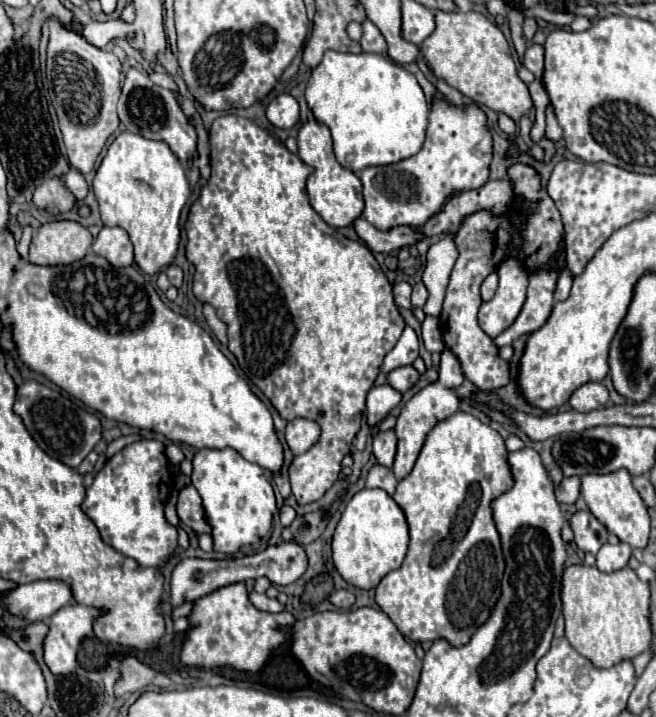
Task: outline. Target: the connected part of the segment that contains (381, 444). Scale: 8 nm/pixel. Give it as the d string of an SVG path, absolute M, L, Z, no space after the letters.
M377 432L377 436L373 438L373 454L377 464L391 468L395 462L395 452L397 452L397 438L395 432Z

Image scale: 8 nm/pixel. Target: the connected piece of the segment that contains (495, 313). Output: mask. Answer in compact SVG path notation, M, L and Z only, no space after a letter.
M513 258L505 260L497 268L497 274L499 288L493 300L483 302L483 308L479 310L479 326L491 338L515 322L527 298L527 272L519 262Z

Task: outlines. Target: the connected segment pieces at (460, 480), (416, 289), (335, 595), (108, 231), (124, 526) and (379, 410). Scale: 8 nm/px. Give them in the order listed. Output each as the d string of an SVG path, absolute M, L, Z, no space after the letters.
M459 410L429 432L411 474L399 482L393 500L403 508L409 524L409 552L401 568L389 572L379 582L375 600L407 640L447 640L455 648L465 646L495 608L501 594L505 558L491 514L491 502L515 484L511 466L507 466L507 454L505 440L499 432Z
M417 282L417 284L413 286L411 304L413 304L413 308L423 308L425 302L427 302L427 288L425 288L423 282Z
M335 590L335 592L331 592L329 602L331 602L333 606L337 606L337 608L347 610L347 608L351 608L351 606L355 604L355 596L353 596L349 590Z
M103 226L93 242L93 252L103 256L117 268L133 264L133 246L123 228Z
M141 440L111 456L95 474L81 510L97 526L103 542L141 566L163 568L177 548L177 530L165 518L165 500L173 488L171 464L159 440Z
M387 384L371 388L367 396L367 408L365 408L369 424L377 426L401 402L401 398L403 394L399 390L391 390L391 386Z

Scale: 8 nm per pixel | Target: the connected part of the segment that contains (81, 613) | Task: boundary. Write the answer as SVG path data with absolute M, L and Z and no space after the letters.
M67 604L51 616L49 632L43 640L43 658L53 674L73 674L77 668L77 650L83 638L91 636L91 624L99 610Z

